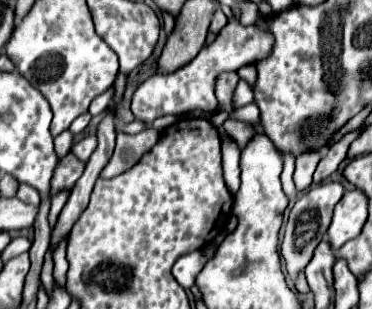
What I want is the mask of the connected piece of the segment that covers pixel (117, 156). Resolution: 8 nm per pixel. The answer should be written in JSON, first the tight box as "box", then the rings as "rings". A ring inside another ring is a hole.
{"box":[100,127,160,179],"rings":[[[148,127],[136,135],[118,133],[114,155],[112,155],[110,163],[104,167],[100,177],[112,179],[112,177],[124,173],[126,169],[134,167],[142,159],[142,155],[148,153],[158,143],[158,137],[160,137],[160,133],[152,127]]]}

